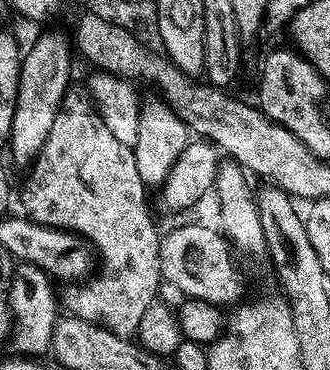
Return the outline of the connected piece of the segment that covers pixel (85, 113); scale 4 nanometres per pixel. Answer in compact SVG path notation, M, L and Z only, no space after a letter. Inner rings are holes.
M69 97L54 120L46 144L30 167L32 175L24 184L22 214L42 226L79 234L98 252L104 271L82 287L69 287L65 309L75 317L104 326L116 336L132 340L139 335L148 310L159 299L163 281L162 238L148 208L149 191L142 176L138 176L135 149L122 144L106 128L93 103L84 98Z

